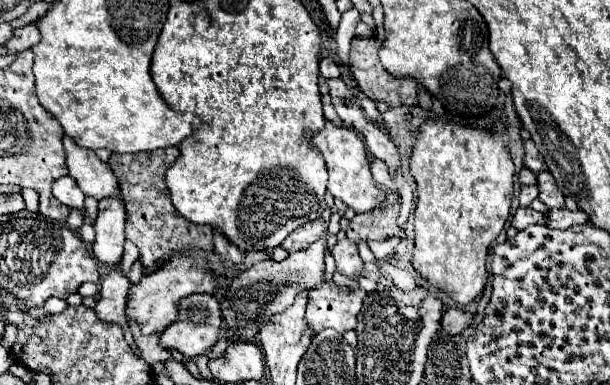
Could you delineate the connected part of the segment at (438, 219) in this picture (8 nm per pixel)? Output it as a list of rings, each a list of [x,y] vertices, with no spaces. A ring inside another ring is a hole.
[[[427,119],[419,129],[417,143],[411,151],[411,175],[417,183],[415,207],[415,249],[411,263],[419,277],[453,299],[457,307],[469,305],[487,283],[487,251],[503,231],[513,201],[513,161],[497,133],[447,123],[443,119]]]

